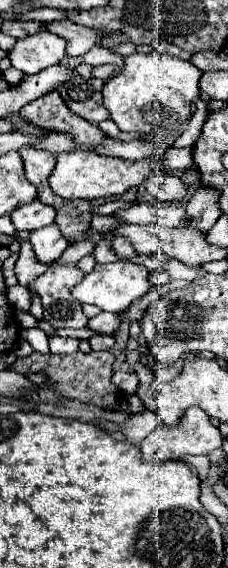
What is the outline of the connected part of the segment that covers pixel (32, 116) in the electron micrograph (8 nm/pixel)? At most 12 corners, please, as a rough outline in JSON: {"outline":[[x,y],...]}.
{"outline":[[59,92],[21,108],[39,128],[69,132],[97,144],[105,134],[73,114]]}

